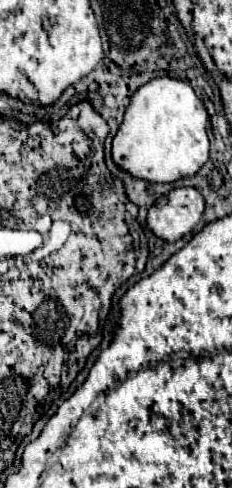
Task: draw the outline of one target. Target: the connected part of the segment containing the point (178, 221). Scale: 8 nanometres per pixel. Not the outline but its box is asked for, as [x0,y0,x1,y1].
[148,188,204,242]

